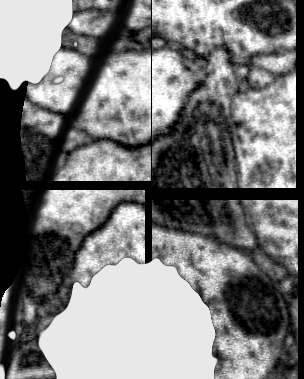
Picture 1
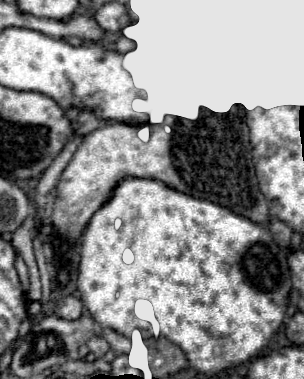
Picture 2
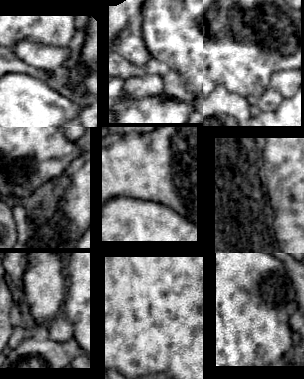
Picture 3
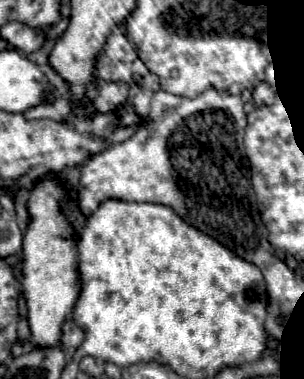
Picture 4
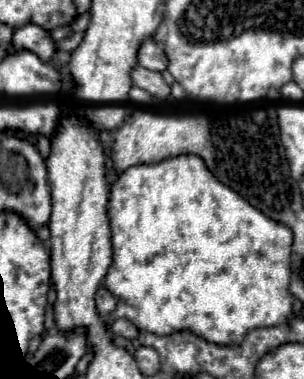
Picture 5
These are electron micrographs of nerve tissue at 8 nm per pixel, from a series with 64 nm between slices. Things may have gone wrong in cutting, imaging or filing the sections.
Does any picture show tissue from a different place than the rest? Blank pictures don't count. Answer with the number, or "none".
none

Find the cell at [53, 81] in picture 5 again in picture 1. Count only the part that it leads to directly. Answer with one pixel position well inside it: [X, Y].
[129, 98]

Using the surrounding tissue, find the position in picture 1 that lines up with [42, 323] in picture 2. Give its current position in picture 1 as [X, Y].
[27, 342]

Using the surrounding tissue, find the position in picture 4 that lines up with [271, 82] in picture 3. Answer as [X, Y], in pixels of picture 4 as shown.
[264, 71]

